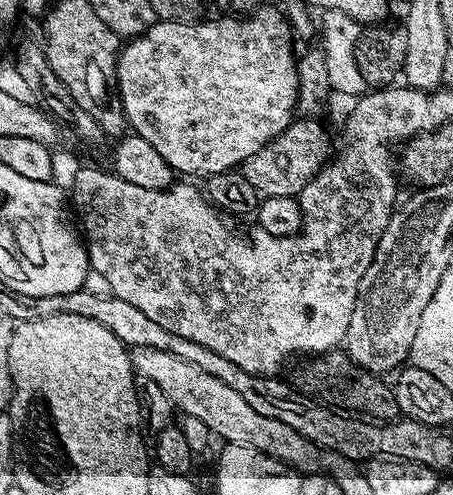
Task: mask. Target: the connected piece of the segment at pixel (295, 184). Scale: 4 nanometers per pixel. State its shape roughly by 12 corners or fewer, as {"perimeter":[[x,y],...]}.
{"perimeter":[[296,118],[240,171],[259,197],[304,190],[332,155],[318,118]]}

